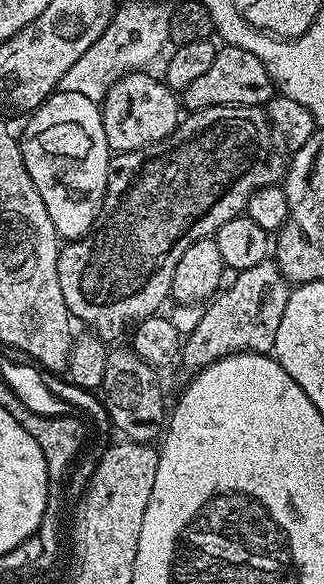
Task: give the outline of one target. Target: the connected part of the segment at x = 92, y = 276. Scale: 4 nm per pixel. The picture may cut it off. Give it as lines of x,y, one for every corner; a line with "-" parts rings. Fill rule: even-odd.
208,107
202,111
188,112
177,124
177,128
165,139
159,140
158,143
153,143
137,151
116,152
109,160
107,189
101,202
101,212
97,215
97,222
82,239
66,242
60,248
57,257
59,289
63,289
63,301
67,305
70,316
78,324
80,324
79,322
86,323
89,326
86,328
102,341
117,339
125,330
128,332
140,321
149,316
156,316
162,310
160,307
164,305
165,298
167,300
170,298
175,269
179,266
179,260
183,258
183,253
187,253
187,249
191,249
191,245
204,243
210,237
216,236
220,227
227,225
227,221
231,221
235,216
244,212
251,197
259,189
278,186
284,180
287,159
286,156
283,157
277,152
277,147
273,144
273,135
275,136
275,131
269,122
269,116
260,107

